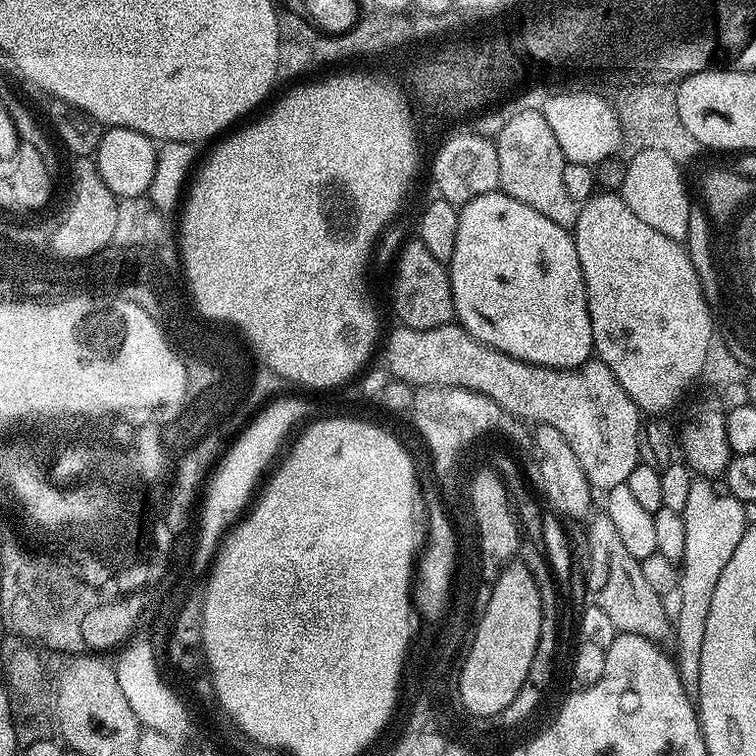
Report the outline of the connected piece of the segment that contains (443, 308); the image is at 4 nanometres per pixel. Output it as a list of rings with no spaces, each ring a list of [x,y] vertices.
[[[412,238],[396,260],[396,273],[392,276],[392,308],[400,319],[397,321],[414,330],[430,330],[434,326],[453,323],[456,311],[449,269],[438,262],[418,238]]]

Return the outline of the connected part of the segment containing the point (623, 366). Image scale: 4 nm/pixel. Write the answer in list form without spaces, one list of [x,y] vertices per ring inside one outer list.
[[[602,192],[592,195],[590,199],[580,204],[580,213],[576,219],[574,229],[578,262],[582,266],[584,285],[588,295],[590,326],[592,327],[592,347],[599,360],[614,374],[614,378],[618,378],[622,390],[626,390],[626,394],[630,394],[632,401],[640,407],[641,413],[664,414],[660,412],[670,411],[683,398],[684,391],[695,380],[699,381],[701,379],[703,362],[706,360],[706,350],[709,349],[710,336],[714,331],[714,325],[712,325],[714,312],[709,308],[708,302],[703,296],[698,274],[695,273],[694,265],[688,257],[685,245],[674,238],[666,238],[666,234],[661,234],[660,231],[654,230],[654,226],[646,226],[646,222],[642,222],[642,218],[638,218],[638,214],[634,214],[634,210],[630,210],[630,206],[626,206],[623,196],[619,194],[611,196],[608,192]]]

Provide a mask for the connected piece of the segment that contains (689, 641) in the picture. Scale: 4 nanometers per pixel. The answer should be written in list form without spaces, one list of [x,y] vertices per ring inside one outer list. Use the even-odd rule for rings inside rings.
[[[693,479],[689,491],[689,500],[686,501],[686,508],[681,516],[686,527],[686,550],[683,551],[683,559],[680,561],[682,574],[680,576],[680,606],[678,614],[674,616],[674,640],[678,646],[674,656],[676,659],[679,677],[682,679],[682,686],[686,693],[686,698],[690,704],[699,707],[701,698],[701,656],[702,643],[706,632],[706,619],[709,613],[710,600],[717,586],[718,578],[722,570],[726,568],[726,563],[738,548],[738,543],[742,540],[742,534],[747,528],[744,505],[740,500],[734,499],[726,492],[718,493],[714,491],[713,484],[709,479]]]

